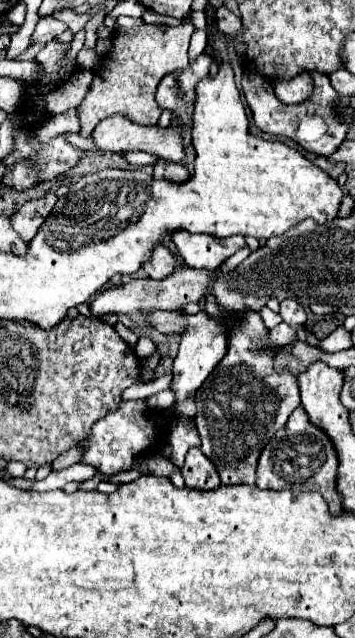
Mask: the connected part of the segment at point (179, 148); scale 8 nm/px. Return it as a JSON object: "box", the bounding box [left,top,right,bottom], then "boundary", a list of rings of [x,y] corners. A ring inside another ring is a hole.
{"box":[93,116,185,162],"boundary":[[[109,116],[97,126],[97,134],[93,134],[95,144],[99,146],[99,152],[133,152],[133,150],[143,150],[149,152],[161,160],[171,160],[171,162],[181,162],[185,156],[185,142],[183,142],[183,130],[181,124],[169,126],[169,128],[159,128],[159,126],[139,126],[127,116]]]}

